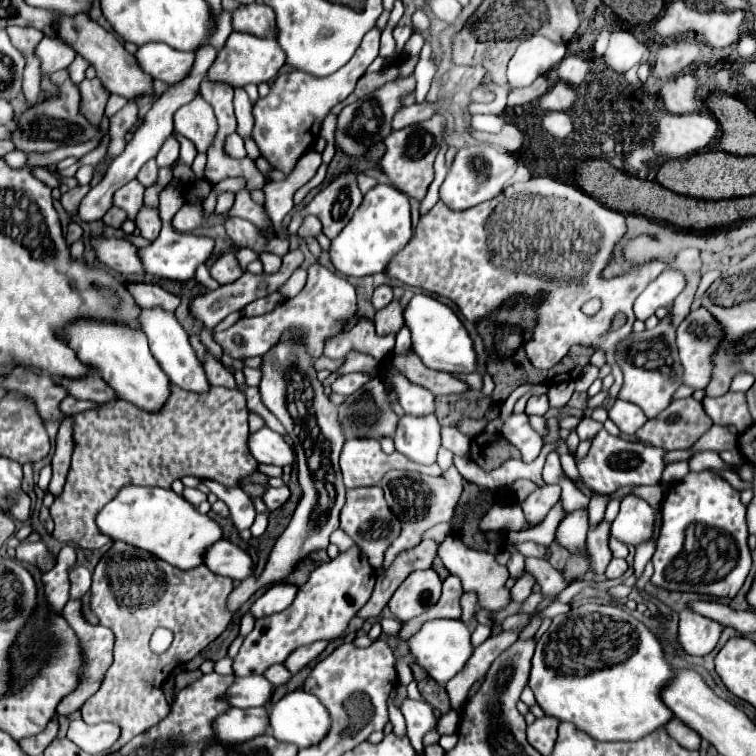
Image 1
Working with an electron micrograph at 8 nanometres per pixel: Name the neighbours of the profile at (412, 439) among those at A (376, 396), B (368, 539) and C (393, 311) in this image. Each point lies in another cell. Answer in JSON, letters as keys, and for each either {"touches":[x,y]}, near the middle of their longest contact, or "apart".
{"A":{"touches":[396,427]},"B":"apart","C":"apart"}

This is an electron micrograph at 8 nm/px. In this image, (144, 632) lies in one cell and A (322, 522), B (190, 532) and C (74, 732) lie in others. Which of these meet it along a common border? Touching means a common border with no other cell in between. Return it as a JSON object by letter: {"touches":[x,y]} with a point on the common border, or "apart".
{"A":{"touches":[227,601]},"B":{"touches":[158,556]},"C":{"touches":[116,740]}}

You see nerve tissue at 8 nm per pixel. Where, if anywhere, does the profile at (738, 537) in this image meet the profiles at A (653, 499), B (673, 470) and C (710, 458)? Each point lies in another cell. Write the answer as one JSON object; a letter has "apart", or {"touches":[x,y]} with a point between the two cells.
{"A":{"touches":[662,499]},"B":{"touches":[679,480]},"C":{"touches":[704,469]}}

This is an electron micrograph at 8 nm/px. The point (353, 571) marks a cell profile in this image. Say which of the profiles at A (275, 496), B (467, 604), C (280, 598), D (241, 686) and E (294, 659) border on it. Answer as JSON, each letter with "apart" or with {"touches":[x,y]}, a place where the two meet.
{"A":"apart","B":"apart","C":{"touches":[281,610]},"D":{"touches":[249,676]},"E":{"touches":[303,646]}}

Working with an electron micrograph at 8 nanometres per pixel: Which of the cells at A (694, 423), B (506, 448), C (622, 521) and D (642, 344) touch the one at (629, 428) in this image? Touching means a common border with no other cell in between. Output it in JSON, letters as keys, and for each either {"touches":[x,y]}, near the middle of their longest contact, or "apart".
{"A":{"touches":[640,427]},"B":"apart","C":"apart","D":{"touches":[634,404]}}

